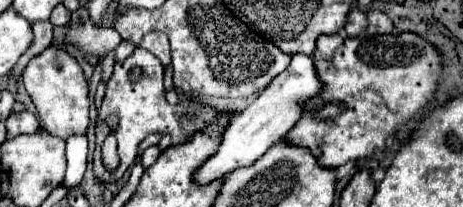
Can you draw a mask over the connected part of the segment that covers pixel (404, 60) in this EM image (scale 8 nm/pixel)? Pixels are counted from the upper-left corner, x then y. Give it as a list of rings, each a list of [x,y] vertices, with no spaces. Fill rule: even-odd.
[[[384,33],[384,35],[360,35],[360,37],[340,37],[322,35],[314,51],[314,65],[322,81],[326,81],[326,93],[318,101],[310,101],[310,109],[294,129],[284,137],[292,145],[310,147],[324,167],[340,167],[350,159],[362,159],[374,155],[376,149],[386,149],[386,139],[400,127],[416,119],[434,99],[438,79],[442,75],[444,55],[436,45],[420,37],[418,33]]]

